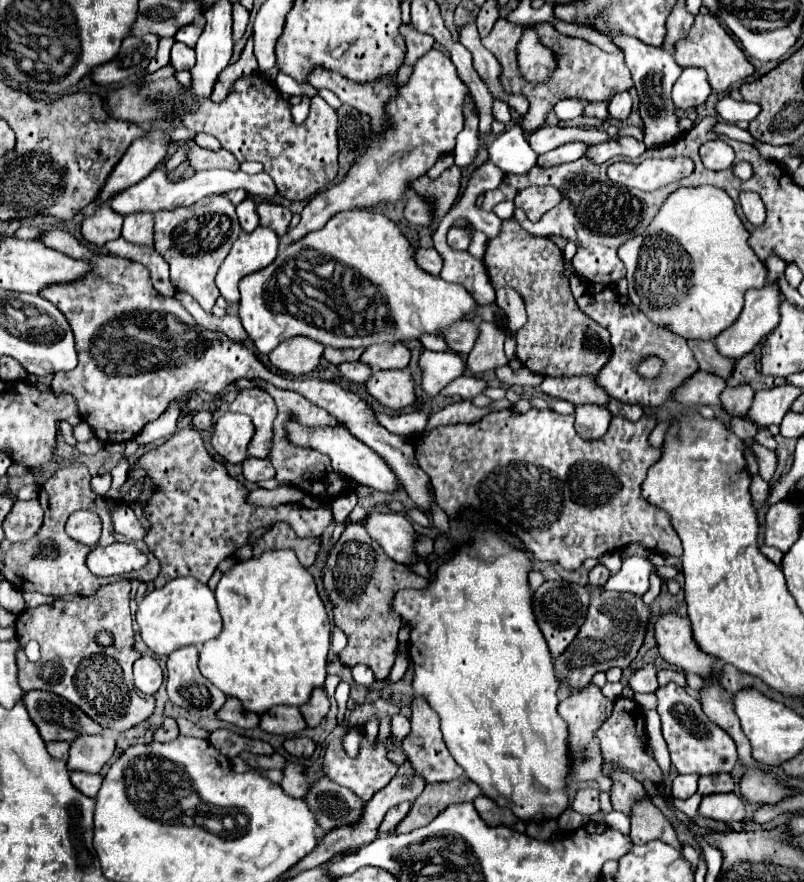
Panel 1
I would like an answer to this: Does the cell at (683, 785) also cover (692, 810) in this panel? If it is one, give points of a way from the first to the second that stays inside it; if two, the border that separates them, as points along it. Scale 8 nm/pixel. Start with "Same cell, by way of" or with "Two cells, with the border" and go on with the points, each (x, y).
Two cells, with the border (672, 800), (685, 800), (686, 798), (690, 798), (690, 796), (693, 796), (697, 791)

